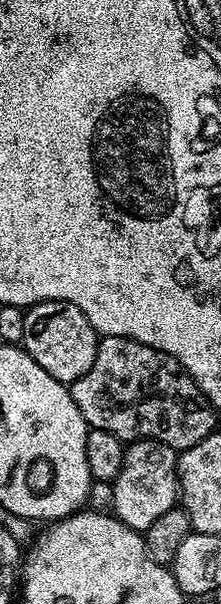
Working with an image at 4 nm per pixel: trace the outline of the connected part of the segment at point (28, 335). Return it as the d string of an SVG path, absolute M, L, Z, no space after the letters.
M44 300L28 309L23 322L23 338L20 347L24 348L47 374L51 374L62 384L68 386L78 380L87 370L91 370L91 362L95 362L99 334L87 322L83 310L79 306L71 306L71 302L62 300Z

